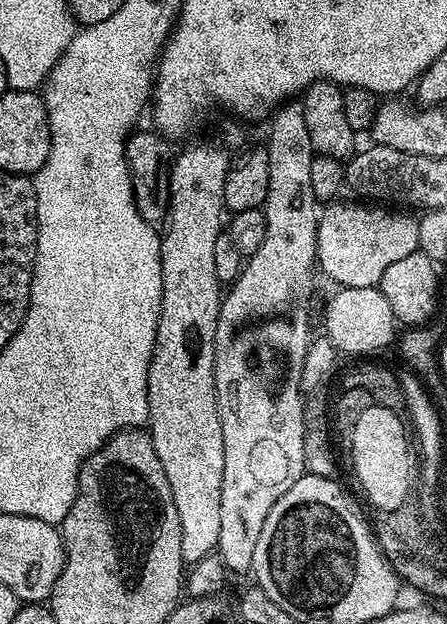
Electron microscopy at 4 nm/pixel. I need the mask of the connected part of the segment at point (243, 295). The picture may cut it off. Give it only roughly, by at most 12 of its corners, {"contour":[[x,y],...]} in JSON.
{"contour":[[303,103],[266,141],[266,234],[221,299],[229,573],[306,472],[321,213]]}

